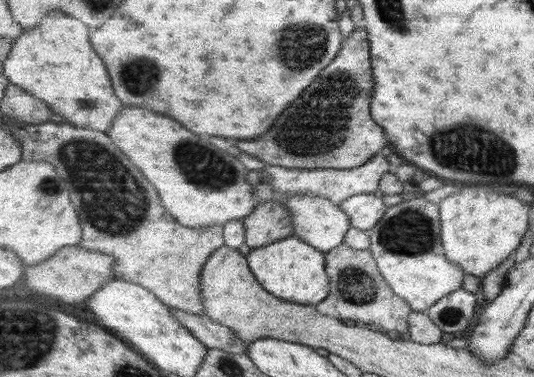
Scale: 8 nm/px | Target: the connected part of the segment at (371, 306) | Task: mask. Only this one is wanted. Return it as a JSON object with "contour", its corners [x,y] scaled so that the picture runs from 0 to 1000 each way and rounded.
{"contour":[[[646,645],[610,668],[612,721],[618,735],[618,780],[592,817],[601,836],[627,846],[678,851],[719,883],[740,878],[762,883],[772,814],[728,756],[712,721],[704,687],[693,660],[665,660]]]}

